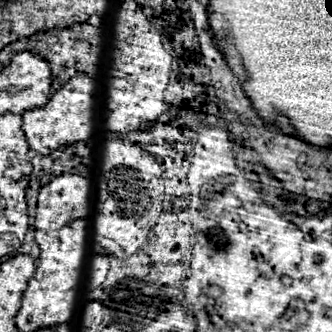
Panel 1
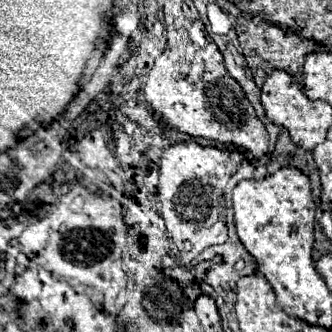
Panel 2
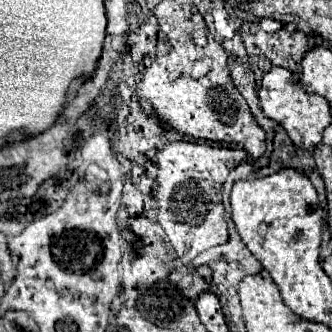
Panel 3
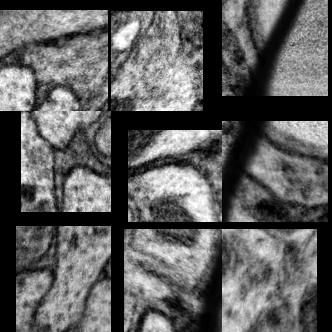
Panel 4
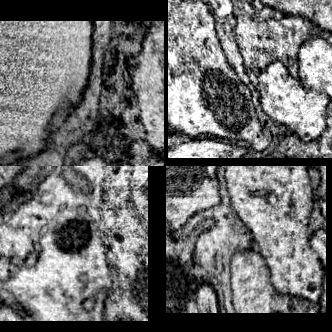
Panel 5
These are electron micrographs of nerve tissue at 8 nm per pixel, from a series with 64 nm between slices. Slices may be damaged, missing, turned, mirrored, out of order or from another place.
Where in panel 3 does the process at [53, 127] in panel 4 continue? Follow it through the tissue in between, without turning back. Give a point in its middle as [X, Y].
[303, 115]

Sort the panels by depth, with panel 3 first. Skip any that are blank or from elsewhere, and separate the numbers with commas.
3, 2, 4, 5, 1

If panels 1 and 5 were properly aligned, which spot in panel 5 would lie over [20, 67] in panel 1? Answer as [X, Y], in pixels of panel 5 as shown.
[325, 55]

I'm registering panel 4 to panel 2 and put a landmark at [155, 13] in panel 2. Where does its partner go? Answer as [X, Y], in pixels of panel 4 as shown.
[190, 32]

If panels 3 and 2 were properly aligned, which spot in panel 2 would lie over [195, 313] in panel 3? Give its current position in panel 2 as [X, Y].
[193, 312]

